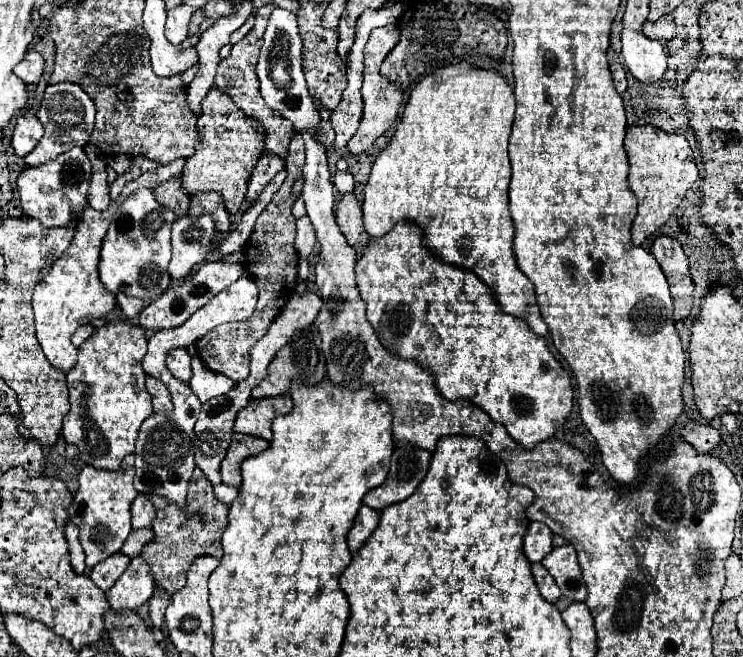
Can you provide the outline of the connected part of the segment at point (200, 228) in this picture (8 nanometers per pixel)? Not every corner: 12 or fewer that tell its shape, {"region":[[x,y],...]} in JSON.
{"region":[[212,215],[172,225],[172,279],[184,279],[212,247]]}

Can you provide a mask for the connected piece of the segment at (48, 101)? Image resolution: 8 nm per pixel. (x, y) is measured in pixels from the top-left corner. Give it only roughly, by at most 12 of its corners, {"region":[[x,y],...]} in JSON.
{"region":[[76,83],[48,85],[38,119],[46,133],[24,157],[42,165],[88,145],[92,99]]}

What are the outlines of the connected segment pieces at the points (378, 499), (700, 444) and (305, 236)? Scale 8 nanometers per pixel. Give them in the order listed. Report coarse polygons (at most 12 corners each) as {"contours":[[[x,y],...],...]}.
{"contours":[[[396,447],[388,479],[362,503],[382,511],[410,497],[424,479],[430,451]],[[686,423],[680,435],[704,453],[720,443],[720,431]],[[308,217],[296,221],[296,251],[308,259],[316,235]]]}

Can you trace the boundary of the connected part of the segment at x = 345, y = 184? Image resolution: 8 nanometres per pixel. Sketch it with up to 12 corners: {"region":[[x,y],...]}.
{"region":[[336,171],[332,183],[338,193],[352,193],[354,177],[350,171]]}

